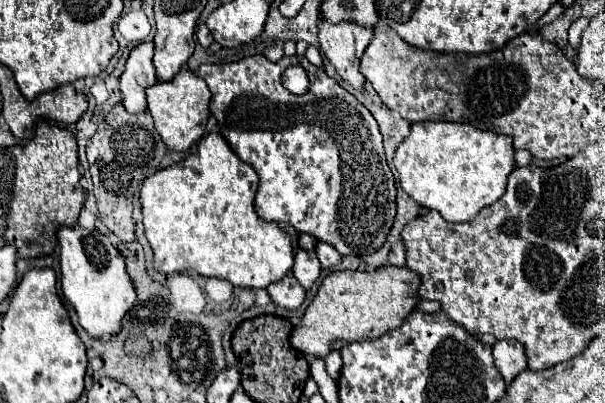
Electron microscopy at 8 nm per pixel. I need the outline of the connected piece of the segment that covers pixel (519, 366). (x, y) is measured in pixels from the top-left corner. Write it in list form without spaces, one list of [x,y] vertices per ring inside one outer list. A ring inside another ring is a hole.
[[[501,340],[493,346],[493,358],[495,366],[503,374],[505,382],[511,384],[521,372],[525,372],[527,366],[527,352],[525,346],[517,340]]]

